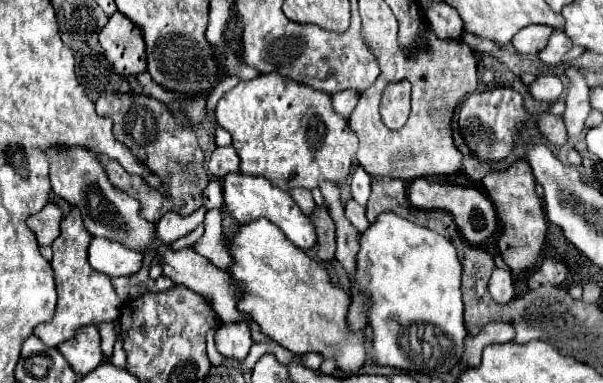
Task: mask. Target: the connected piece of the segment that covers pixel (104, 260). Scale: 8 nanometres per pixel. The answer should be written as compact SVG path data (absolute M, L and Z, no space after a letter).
M93 238L89 244L89 264L107 276L133 276L143 264L143 254L107 238Z

